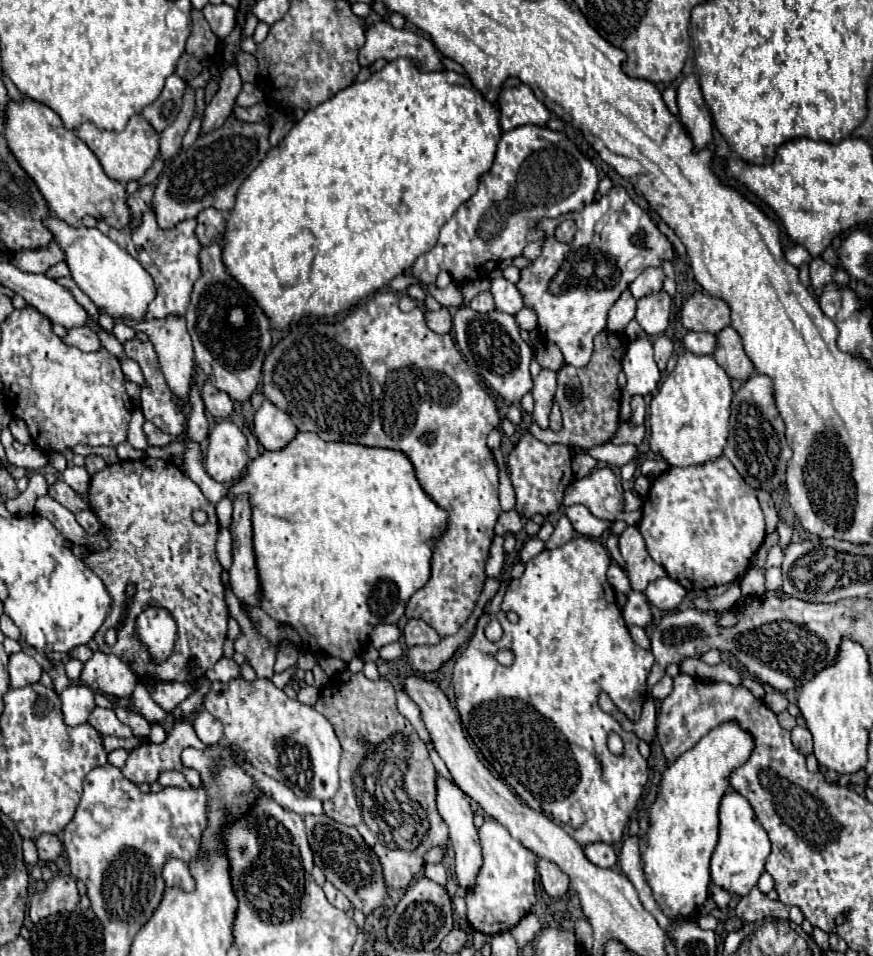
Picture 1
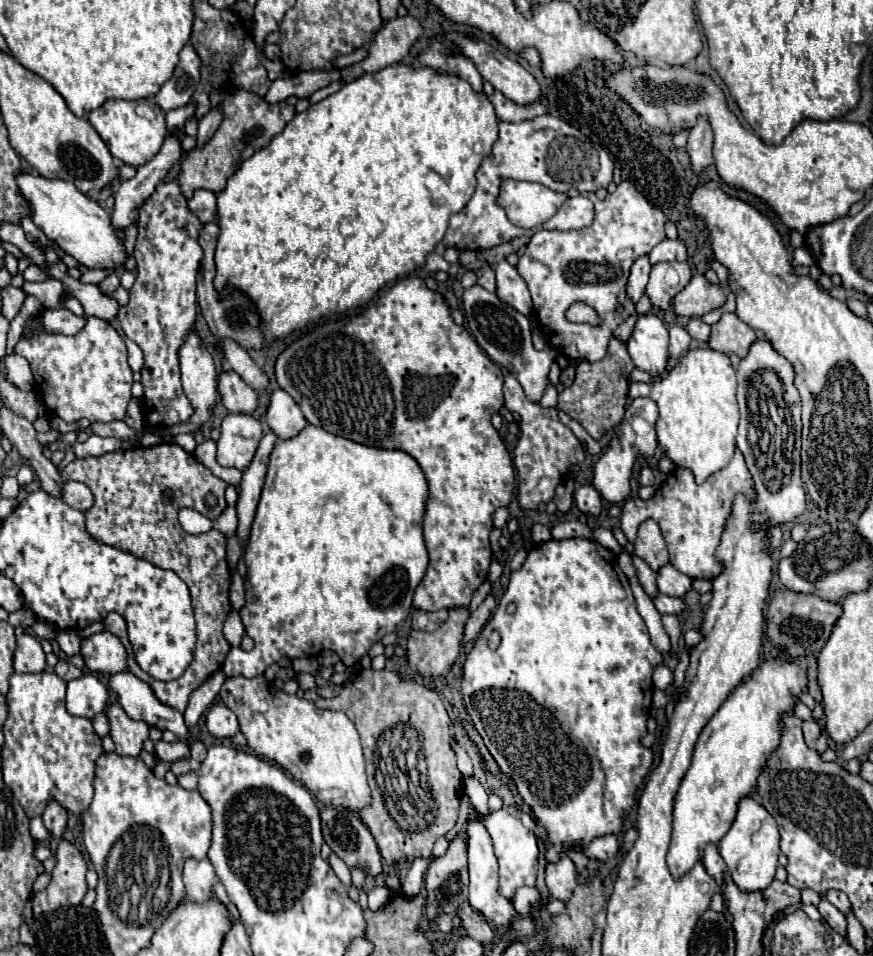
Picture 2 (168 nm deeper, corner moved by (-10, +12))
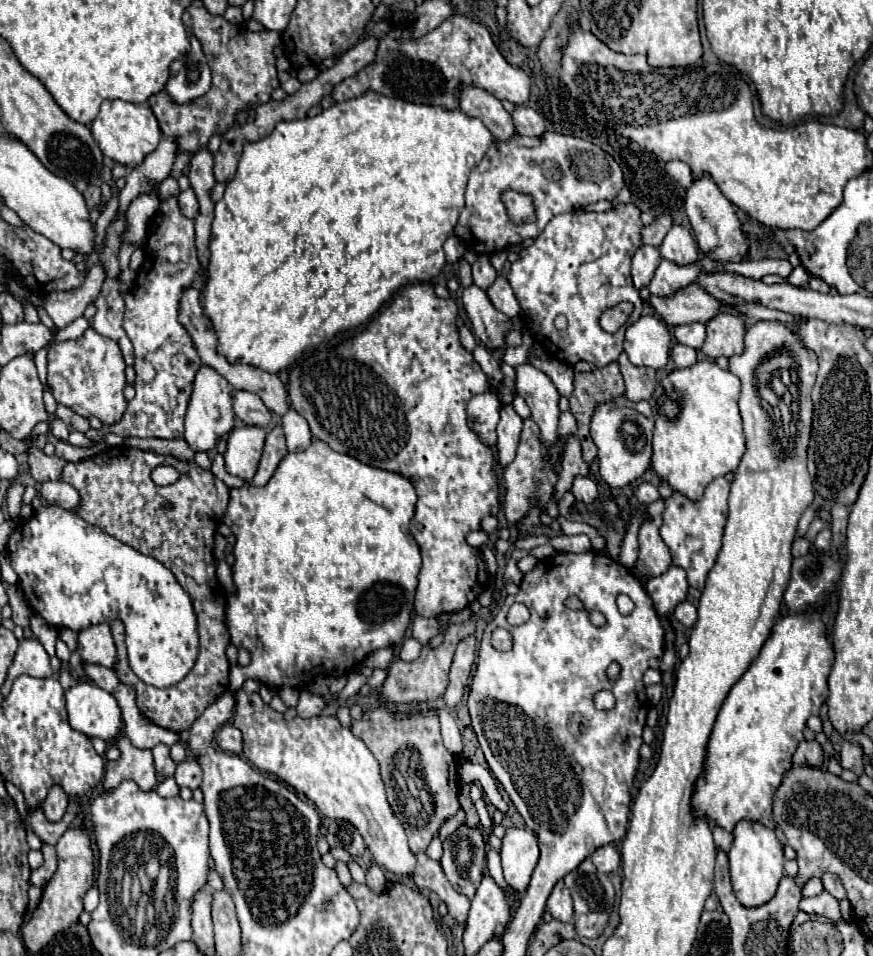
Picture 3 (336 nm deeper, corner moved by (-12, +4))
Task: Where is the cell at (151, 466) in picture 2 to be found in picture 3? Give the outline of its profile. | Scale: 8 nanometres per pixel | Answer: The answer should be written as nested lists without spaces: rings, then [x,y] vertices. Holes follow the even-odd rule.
[[[106,448],[92,458],[80,462],[68,462],[62,472],[62,480],[72,484],[80,496],[82,506],[76,512],[86,522],[102,528],[116,540],[128,544],[140,554],[154,556],[160,564],[164,564],[180,586],[190,594],[194,602],[194,612],[198,616],[198,634],[200,634],[200,654],[192,672],[170,688],[154,688],[146,686],[128,666],[126,644],[124,644],[124,624],[114,620],[110,624],[112,636],[118,650],[116,674],[128,686],[132,686],[138,694],[140,710],[154,720],[156,724],[182,732],[194,724],[194,720],[212,704],[220,694],[228,688],[228,658],[226,646],[230,642],[230,634],[226,628],[226,608],[224,594],[216,582],[216,564],[212,556],[214,532],[222,522],[222,516],[228,506],[230,490],[228,486],[214,478],[210,470],[200,468],[196,462],[182,462],[174,456],[162,456],[154,452],[144,452],[136,448]],[[170,464],[180,472],[180,478],[170,486],[156,486],[150,478],[150,472],[160,466]],[[164,504],[172,504],[170,510]]]

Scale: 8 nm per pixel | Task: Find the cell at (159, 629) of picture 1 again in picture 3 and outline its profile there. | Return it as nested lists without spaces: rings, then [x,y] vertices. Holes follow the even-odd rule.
[[[42,506],[34,516],[22,522],[8,540],[8,558],[18,574],[30,608],[40,614],[52,628],[70,628],[74,632],[120,618],[126,626],[126,644],[130,646],[130,668],[134,674],[156,688],[176,686],[198,658],[198,622],[188,592],[178,584],[176,576],[152,556],[144,556],[128,544],[108,536],[78,514],[60,506]]]

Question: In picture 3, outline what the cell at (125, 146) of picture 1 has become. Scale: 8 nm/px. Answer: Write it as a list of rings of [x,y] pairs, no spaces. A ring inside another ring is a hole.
[[[106,100],[102,102],[100,114],[92,122],[92,136],[98,142],[100,150],[104,156],[112,158],[114,162],[126,166],[126,168],[136,168],[142,164],[142,160],[154,152],[160,144],[162,132],[156,122],[156,116],[148,104],[130,104],[124,100]]]

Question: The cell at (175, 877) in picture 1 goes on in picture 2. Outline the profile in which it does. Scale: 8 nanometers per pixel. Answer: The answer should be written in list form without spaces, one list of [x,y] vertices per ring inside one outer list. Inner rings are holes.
[[[208,858],[204,860],[186,860],[184,864],[184,884],[186,898],[196,904],[204,904],[212,898],[212,886],[218,882],[214,866]]]

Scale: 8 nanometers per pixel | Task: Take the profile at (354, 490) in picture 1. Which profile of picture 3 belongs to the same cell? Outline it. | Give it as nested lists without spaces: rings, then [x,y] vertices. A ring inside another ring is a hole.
[[[312,440],[312,444],[304,452],[288,452],[282,462],[278,464],[274,476],[270,482],[262,488],[254,488],[252,484],[246,484],[242,488],[230,490],[230,502],[228,510],[222,518],[226,526],[232,528],[232,534],[236,536],[234,544],[234,556],[236,562],[232,566],[234,570],[234,584],[236,584],[236,596],[228,596],[228,608],[226,608],[226,626],[232,636],[232,644],[238,648],[248,648],[252,652],[252,662],[248,666],[232,666],[230,668],[230,690],[236,692],[242,688],[246,680],[256,680],[262,684],[272,684],[276,688],[292,686],[292,688],[304,688],[314,674],[332,672],[332,670],[354,670],[364,662],[364,658],[386,646],[396,646],[402,642],[404,632],[410,624],[410,610],[416,594],[418,584],[418,572],[420,572],[420,548],[416,540],[412,540],[410,534],[410,520],[416,512],[416,490],[414,484],[398,474],[388,472],[382,468],[368,466],[348,454],[334,452],[328,444],[322,440]]]

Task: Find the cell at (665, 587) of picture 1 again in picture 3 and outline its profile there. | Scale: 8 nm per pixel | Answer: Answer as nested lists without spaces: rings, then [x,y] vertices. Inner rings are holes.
[[[670,566],[664,574],[646,582],[646,592],[654,602],[654,608],[662,614],[670,614],[688,594],[686,572],[678,566]]]

